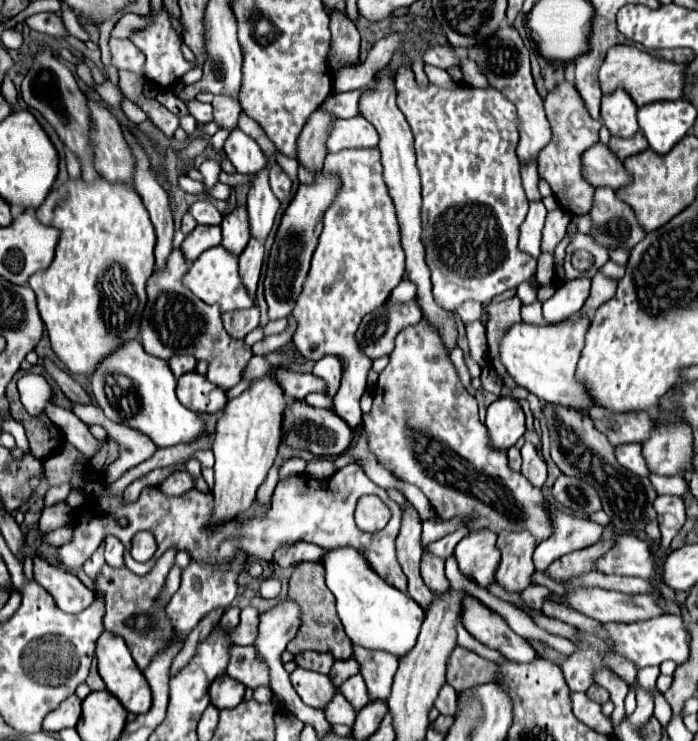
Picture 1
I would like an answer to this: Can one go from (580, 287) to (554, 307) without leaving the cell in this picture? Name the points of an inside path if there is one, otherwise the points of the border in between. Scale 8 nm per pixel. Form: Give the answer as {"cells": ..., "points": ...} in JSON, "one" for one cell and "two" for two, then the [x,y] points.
{"cells":"one","points":[[565,305]]}

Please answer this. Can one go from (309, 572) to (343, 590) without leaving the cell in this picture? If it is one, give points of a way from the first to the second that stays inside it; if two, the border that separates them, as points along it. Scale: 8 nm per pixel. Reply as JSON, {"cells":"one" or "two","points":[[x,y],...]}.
{"cells":"two","points":[[321,561],[325,569],[325,584],[335,597],[335,608],[337,609],[338,617],[344,626],[348,639],[350,639],[354,647]]}

